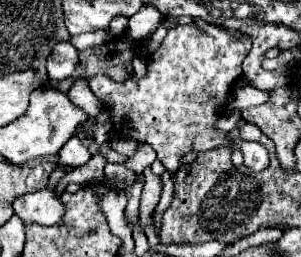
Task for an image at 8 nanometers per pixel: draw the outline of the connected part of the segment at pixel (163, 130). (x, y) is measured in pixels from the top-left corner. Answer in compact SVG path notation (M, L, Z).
M207 24L177 26L177 30L167 32L163 44L151 54L145 78L129 78L123 84L109 82L109 78L93 78L89 88L109 110L113 130L119 136L151 144L163 166L173 174L179 166L193 162L197 152L229 146L229 138L241 146L245 166L263 172L269 166L269 154L263 144L239 140L239 128L231 132L217 132L213 128L221 116L219 106L231 94L231 84L243 76L241 62L249 50L249 36L237 40L221 28Z

